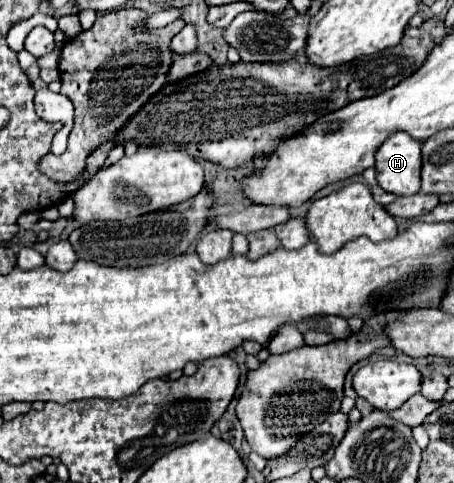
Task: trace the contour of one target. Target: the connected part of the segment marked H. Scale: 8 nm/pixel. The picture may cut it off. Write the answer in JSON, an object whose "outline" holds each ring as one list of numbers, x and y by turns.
{"outline":[[395,133,375,157,377,181,387,193,407,197,421,189,421,141,407,133]]}

